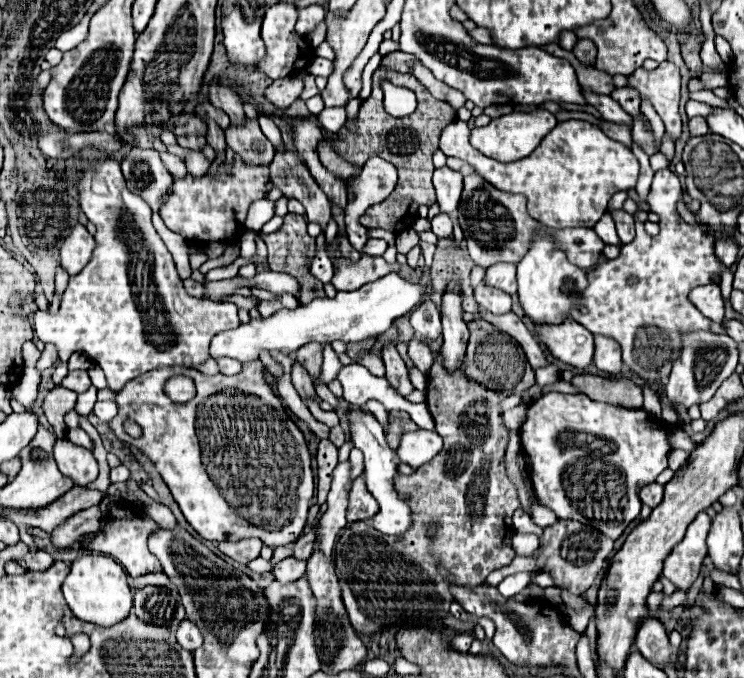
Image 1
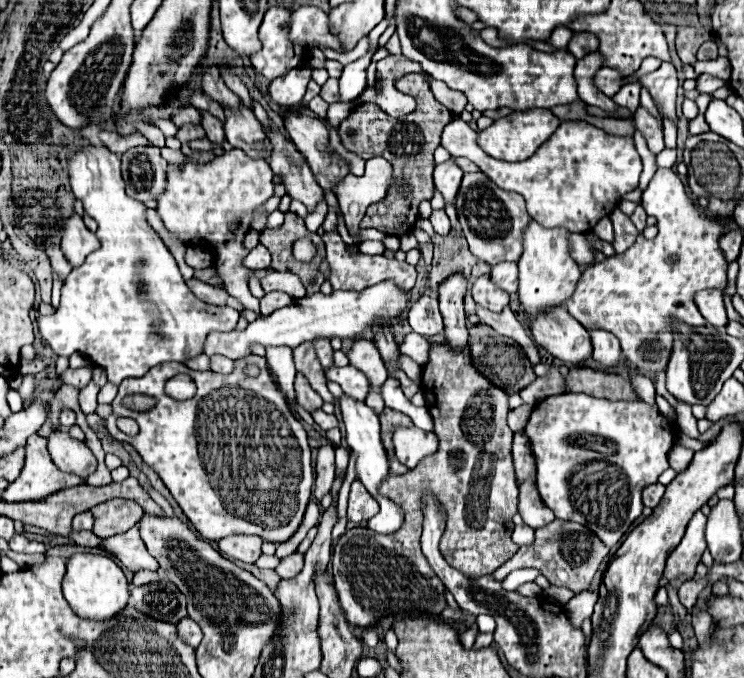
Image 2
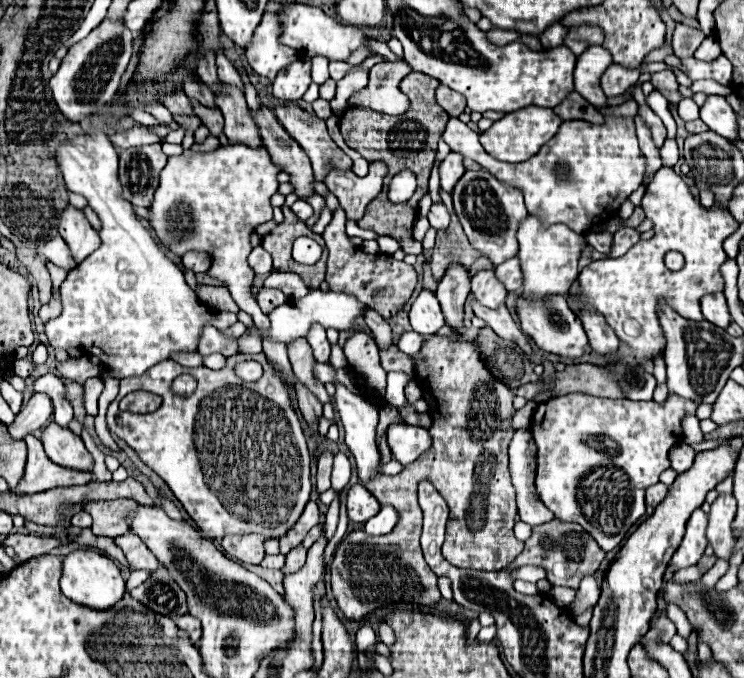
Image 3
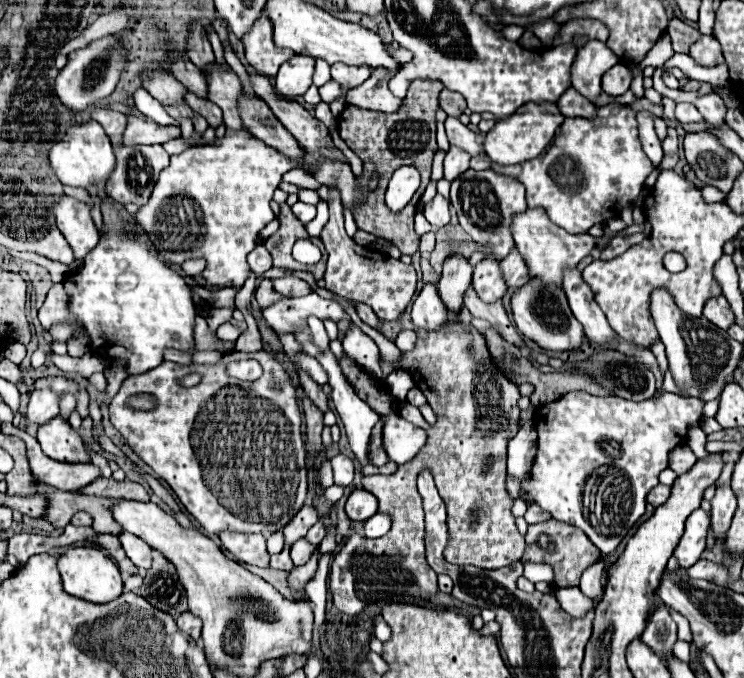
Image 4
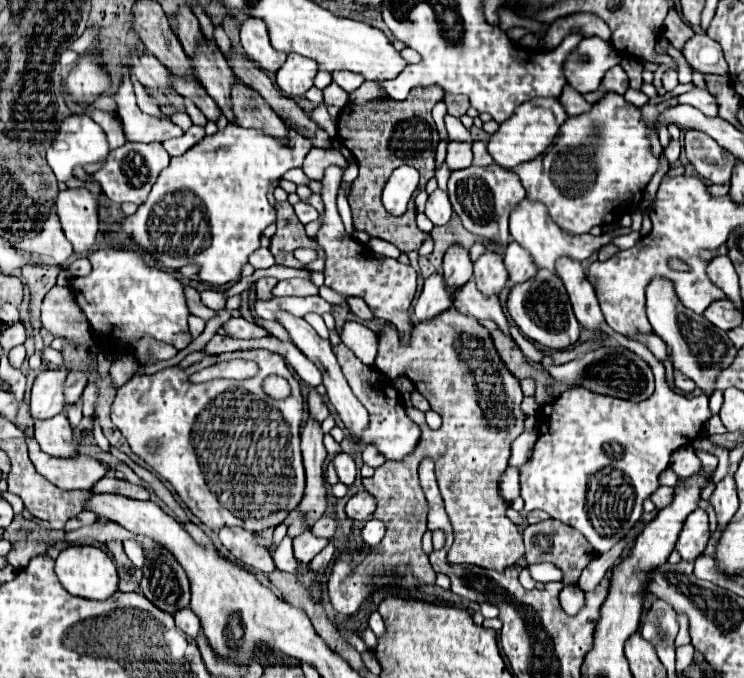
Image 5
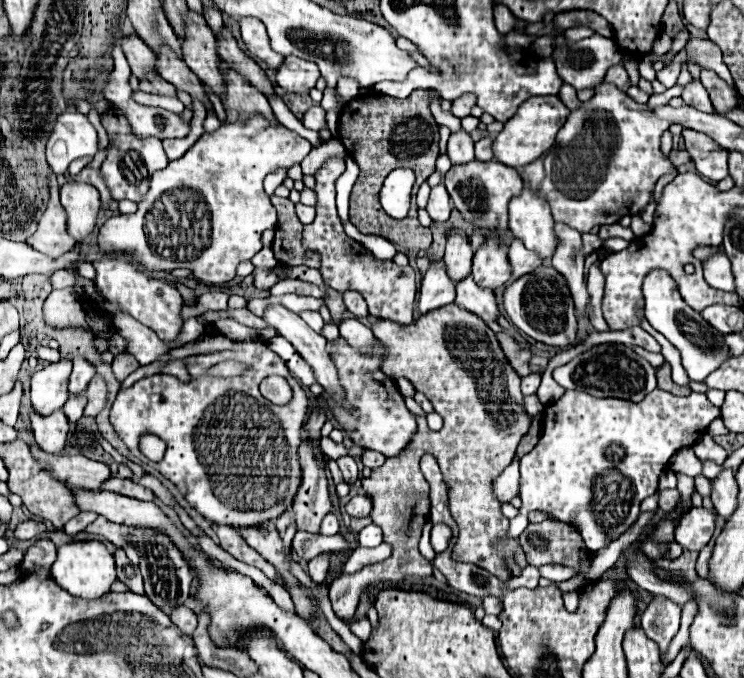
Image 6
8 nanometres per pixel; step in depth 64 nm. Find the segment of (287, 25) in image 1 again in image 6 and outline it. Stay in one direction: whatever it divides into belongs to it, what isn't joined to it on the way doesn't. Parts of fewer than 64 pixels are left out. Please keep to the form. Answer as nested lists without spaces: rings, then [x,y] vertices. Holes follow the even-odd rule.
[[[250,16],[240,18],[240,30],[242,30],[242,40],[248,52],[258,56],[262,62],[266,62],[268,68],[278,68],[284,62],[284,58],[270,48],[266,26],[260,20]]]

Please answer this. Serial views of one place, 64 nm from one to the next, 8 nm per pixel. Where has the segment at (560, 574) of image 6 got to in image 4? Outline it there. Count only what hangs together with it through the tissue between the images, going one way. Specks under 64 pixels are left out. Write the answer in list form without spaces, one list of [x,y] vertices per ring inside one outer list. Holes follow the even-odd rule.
[[[524,564],[524,576],[530,582],[554,582],[554,570],[548,564]]]

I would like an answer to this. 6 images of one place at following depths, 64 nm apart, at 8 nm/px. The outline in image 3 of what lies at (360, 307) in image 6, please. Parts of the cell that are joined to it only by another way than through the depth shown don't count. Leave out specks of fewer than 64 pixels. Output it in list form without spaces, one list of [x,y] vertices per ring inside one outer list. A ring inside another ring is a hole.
[[[366,308],[364,310],[364,322],[370,326],[370,330],[374,332],[374,340],[380,348],[386,348],[392,344],[392,332],[390,332],[390,326],[384,318],[380,318],[372,308]]]

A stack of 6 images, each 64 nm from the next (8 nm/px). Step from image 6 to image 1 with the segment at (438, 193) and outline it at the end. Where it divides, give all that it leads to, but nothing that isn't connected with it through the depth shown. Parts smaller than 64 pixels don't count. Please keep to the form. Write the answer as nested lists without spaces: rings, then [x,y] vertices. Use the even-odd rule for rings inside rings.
[[[436,214],[432,218],[432,232],[438,236],[438,238],[450,238],[452,236],[452,222],[448,218],[448,214]]]

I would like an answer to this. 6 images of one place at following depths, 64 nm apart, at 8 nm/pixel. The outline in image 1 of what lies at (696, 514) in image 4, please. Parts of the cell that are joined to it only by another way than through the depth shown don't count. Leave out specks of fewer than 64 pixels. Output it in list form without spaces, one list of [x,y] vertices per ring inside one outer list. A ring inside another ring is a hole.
[[[700,512],[694,522],[688,526],[686,536],[664,560],[662,576],[676,584],[678,590],[688,590],[698,578],[702,560],[706,556],[706,534],[710,526],[710,516]]]

